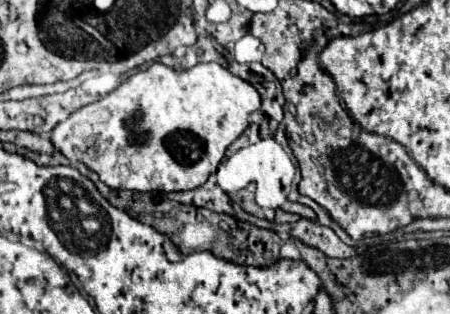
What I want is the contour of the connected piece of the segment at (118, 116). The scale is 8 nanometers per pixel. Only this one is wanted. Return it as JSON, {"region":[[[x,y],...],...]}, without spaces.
{"region":[[[159,61],[137,71],[115,91],[81,107],[49,133],[51,145],[69,161],[79,161],[99,175],[111,189],[131,191],[191,191],[217,171],[225,149],[247,129],[249,115],[259,111],[257,89],[229,73],[219,63],[197,63],[187,71],[175,71]]]}

